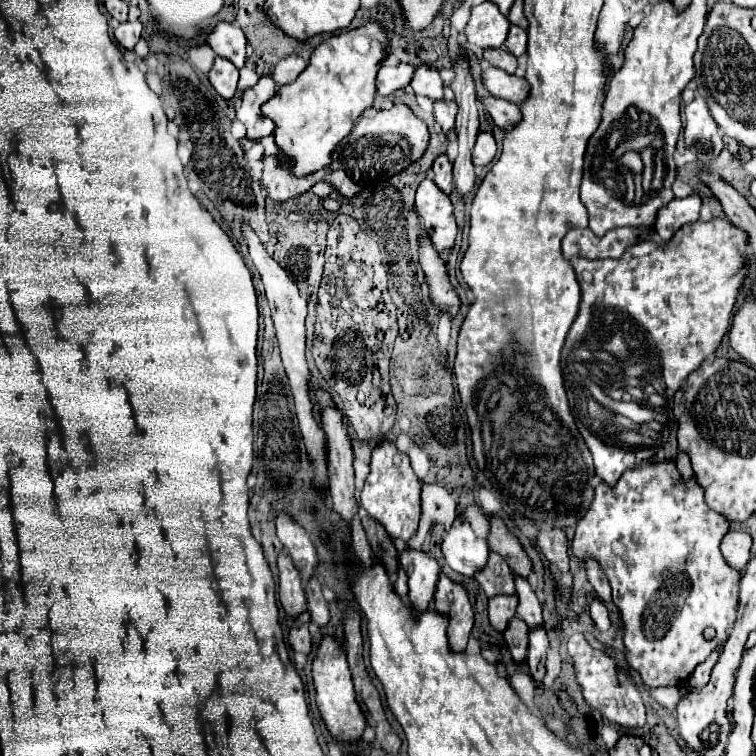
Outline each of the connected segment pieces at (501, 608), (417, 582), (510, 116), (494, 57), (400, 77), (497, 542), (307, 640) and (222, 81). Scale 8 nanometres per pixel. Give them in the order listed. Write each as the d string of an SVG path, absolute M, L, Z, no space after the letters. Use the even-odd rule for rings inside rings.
M495 596L489 598L489 622L497 632L503 632L507 628L507 622L515 616L517 598L515 596Z
M405 548L403 552L399 552L399 564L409 576L409 602L415 608L425 610L433 600L437 584L439 574L437 560L423 550Z
M485 96L485 98L479 98L481 104L485 104L485 110L491 114L493 122L497 126L513 126L521 120L521 112L519 112L519 106L513 104L513 102L507 102L507 100L501 100L501 98L495 98L495 96Z
M501 46L501 48L491 48L491 50L487 50L483 56L485 56L485 60L487 60L489 64L493 64L493 66L497 66L497 68L509 72L509 74L513 74L513 72L517 70L517 58L515 58L513 54L509 54L505 46Z
M397 64L397 66L381 66L377 74L377 94L379 96L389 96L395 90L403 88L405 84L411 82L415 68L411 64Z
M491 516L489 518L489 534L487 534L487 544L489 544L489 550L497 552L503 556L503 560L511 566L511 570L517 574L517 576L523 576L527 578L527 574L531 572L531 560L529 556L523 552L517 536L513 532L507 530L507 526L503 524L501 518L497 516Z
M303 612L299 618L293 620L293 628L289 632L289 644L293 648L293 652L301 652L301 654L309 654L311 652L311 634L307 630L309 626L309 614Z
M215 58L215 64L209 72L209 82L217 90L217 94L225 100L231 100L237 90L239 70L225 58Z

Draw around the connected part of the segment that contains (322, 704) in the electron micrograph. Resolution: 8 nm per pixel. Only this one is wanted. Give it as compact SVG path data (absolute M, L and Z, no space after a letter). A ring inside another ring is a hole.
M331 636L323 638L319 644L317 656L313 660L313 682L315 682L315 690L317 690L317 708L321 712L321 718L327 726L329 734L339 742L357 744L367 728L367 722L355 700L355 690L353 690L351 672L349 672L347 660L345 660L345 650Z

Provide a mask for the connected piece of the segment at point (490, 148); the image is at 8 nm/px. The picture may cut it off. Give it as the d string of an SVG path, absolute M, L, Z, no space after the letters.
M479 132L475 148L473 148L473 164L475 166L487 166L495 158L495 138L489 132Z

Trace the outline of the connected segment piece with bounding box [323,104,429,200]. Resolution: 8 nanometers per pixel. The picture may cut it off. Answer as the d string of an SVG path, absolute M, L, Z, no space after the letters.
M393 104L391 108L377 110L371 116L361 116L353 132L339 142L333 152L333 162L325 168L325 182L331 182L345 198L355 198L361 190L375 184L381 176L389 178L399 174L409 164L417 162L429 144L429 130L421 118L413 114L407 104Z

